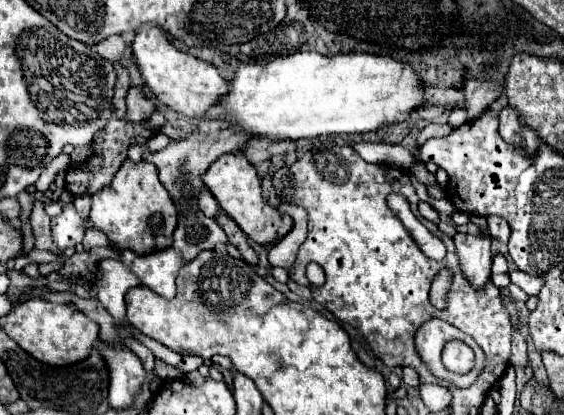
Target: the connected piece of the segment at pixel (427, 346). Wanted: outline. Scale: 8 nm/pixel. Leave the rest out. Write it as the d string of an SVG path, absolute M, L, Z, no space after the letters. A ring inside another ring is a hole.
M429 320L425 322L419 330L417 330L417 338L415 338L415 344L417 344L417 350L425 362L425 366L441 380L449 380L453 382L455 386L469 386L469 382L473 382L473 378L477 378L477 374L481 372L483 368L483 360L485 355L483 350L476 342L473 342L473 338L467 334L463 334L459 328L443 322L443 320ZM449 340L460 340L466 343L475 354L475 366L471 372L467 374L455 374L451 370L447 370L441 362L441 352L443 352L443 346L449 342Z

